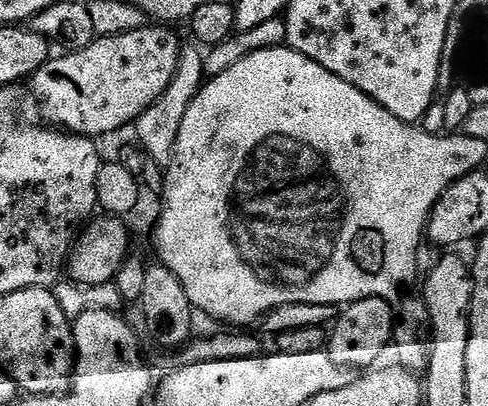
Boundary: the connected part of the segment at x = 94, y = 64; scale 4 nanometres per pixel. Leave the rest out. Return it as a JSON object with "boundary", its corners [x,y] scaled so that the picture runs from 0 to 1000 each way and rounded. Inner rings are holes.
{"boundary":[[[295,64],[285,71],[268,74],[266,81],[248,81],[242,89],[211,89],[193,96],[191,106],[180,108],[170,123],[160,128],[135,126],[125,133],[125,140],[105,143],[96,155],[70,177],[64,190],[64,209],[68,207],[68,236],[76,244],[76,256],[84,264],[84,286],[94,308],[107,310],[117,320],[131,320],[150,328],[152,335],[180,335],[184,340],[201,340],[199,335],[215,335],[221,325],[240,325],[246,315],[260,318],[275,300],[287,291],[287,286],[303,271],[303,266],[320,251],[322,244],[342,222],[348,212],[352,195],[359,192],[361,165],[367,163],[369,133],[375,116],[375,99],[369,99],[359,81],[352,79],[352,67],[346,64],[314,64],[322,69],[309,69],[309,64]]]}

